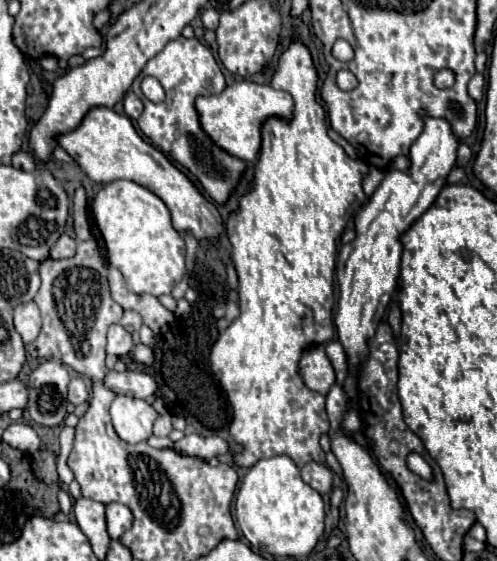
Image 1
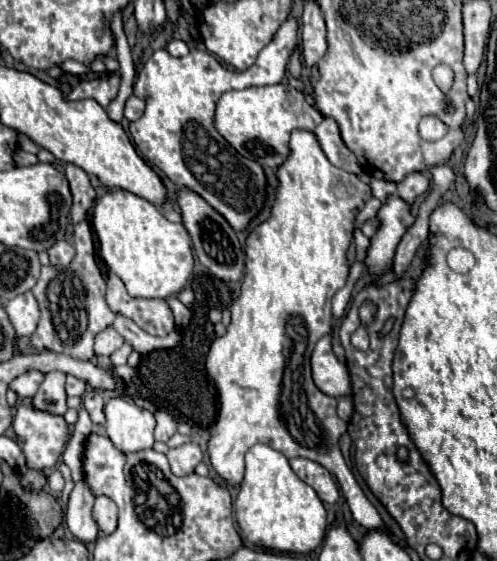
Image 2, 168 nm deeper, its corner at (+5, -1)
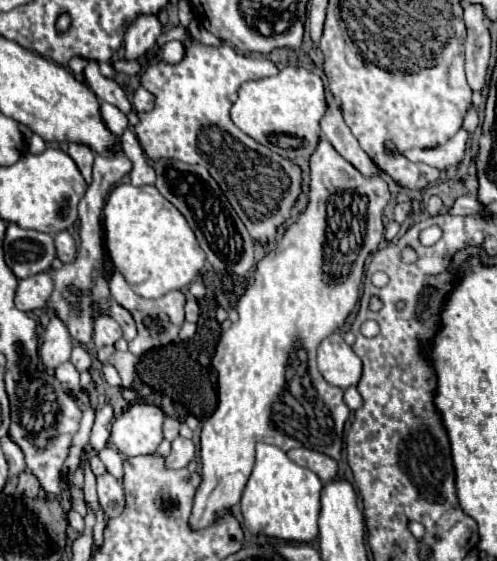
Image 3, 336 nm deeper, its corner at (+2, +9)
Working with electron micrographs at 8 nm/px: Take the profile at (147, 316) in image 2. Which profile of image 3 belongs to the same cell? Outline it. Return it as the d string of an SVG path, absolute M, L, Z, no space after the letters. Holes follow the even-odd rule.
M114 272L112 278L110 278L110 294L112 298L122 306L126 308L134 322L136 322L136 338L132 342L128 342L128 350L136 356L142 356L144 352L152 350L152 348L160 348L160 346L166 346L170 342L176 342L178 340L178 332L182 328L182 322L184 322L184 304L186 304L186 296L180 292L180 290L174 290L174 292L168 292L164 298L160 300L146 300L142 296L138 296L130 286L128 282L124 280L124 276L120 272Z

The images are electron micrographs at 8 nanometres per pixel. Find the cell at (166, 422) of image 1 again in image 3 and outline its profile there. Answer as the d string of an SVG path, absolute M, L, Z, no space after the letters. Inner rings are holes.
M166 418L164 420L164 438L168 442L172 442L178 436L178 430L180 430L180 422L178 420L174 420L174 418Z

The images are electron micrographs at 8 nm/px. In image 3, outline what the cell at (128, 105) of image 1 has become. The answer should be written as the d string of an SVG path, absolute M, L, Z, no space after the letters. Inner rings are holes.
M140 86L132 98L132 106L136 112L150 112L154 108L154 94Z

